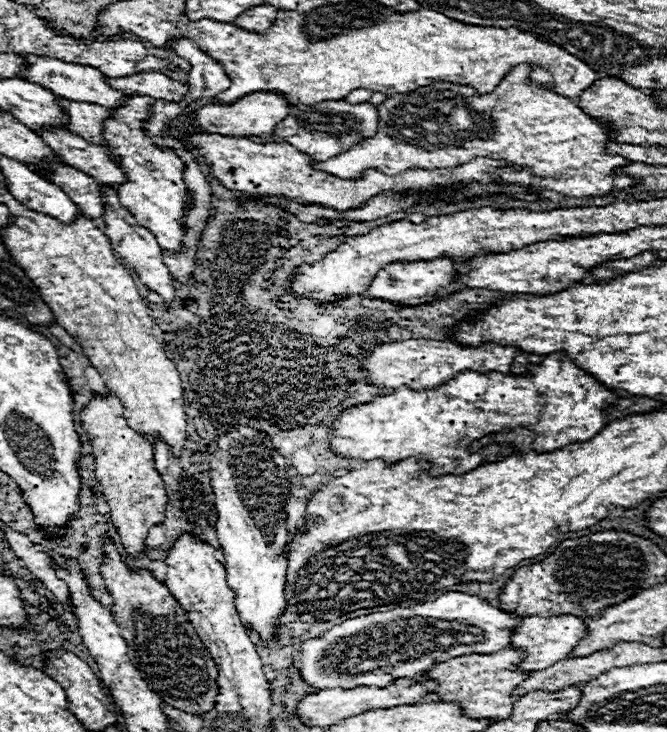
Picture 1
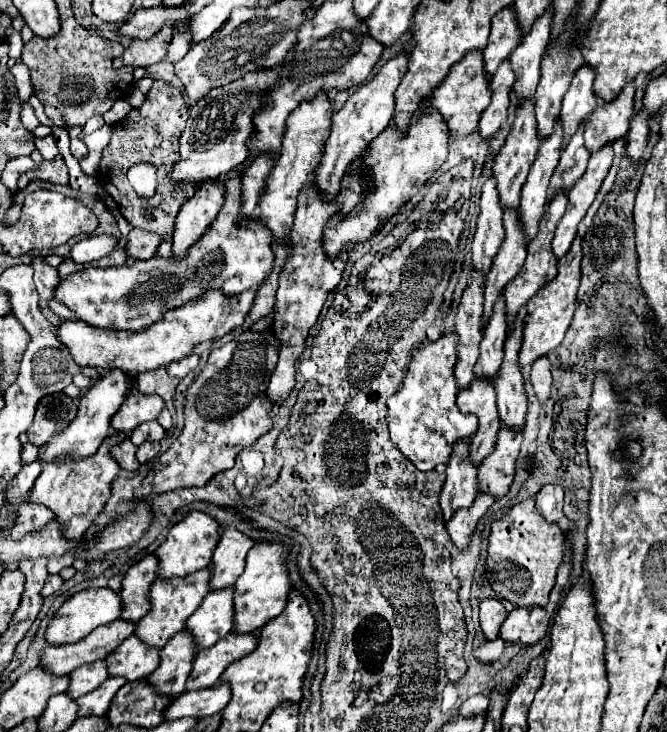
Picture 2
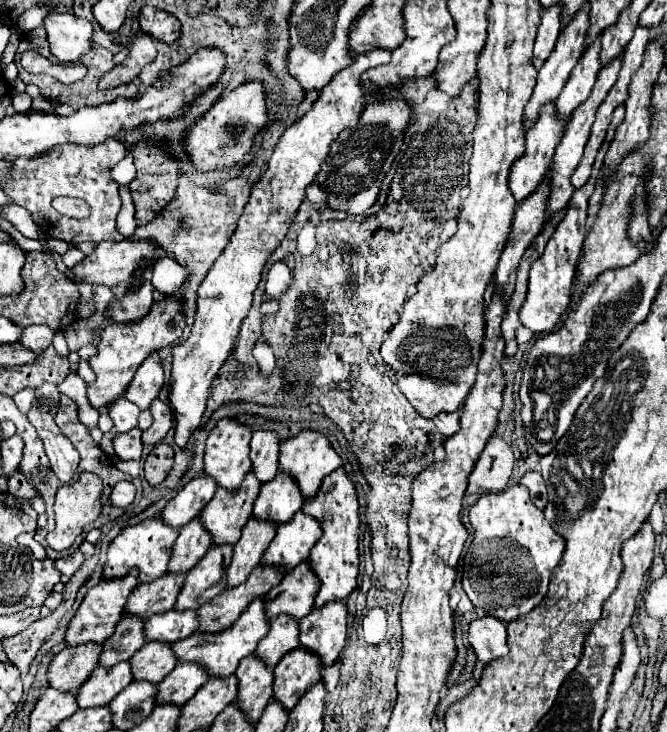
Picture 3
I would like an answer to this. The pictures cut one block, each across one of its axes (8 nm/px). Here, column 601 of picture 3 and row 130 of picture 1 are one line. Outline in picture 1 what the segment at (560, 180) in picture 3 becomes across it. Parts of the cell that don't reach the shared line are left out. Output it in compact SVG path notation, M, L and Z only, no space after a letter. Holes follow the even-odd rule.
M62 102L66 112L70 114L70 132L84 136L84 140L92 144L104 144L104 120L108 114L112 114L112 108L98 106L98 104L86 104L86 102Z

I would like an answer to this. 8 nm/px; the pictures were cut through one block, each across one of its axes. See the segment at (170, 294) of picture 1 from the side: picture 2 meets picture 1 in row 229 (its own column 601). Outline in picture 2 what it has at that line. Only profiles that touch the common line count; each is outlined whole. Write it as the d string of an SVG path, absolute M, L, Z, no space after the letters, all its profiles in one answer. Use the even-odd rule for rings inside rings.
M628 82L624 86L624 90L620 92L620 96L616 100L612 100L612 104L604 104L602 108L596 106L596 110L592 112L592 120L588 120L588 124L584 124L584 146L590 150L590 152L596 152L600 150L604 144L610 144L622 136L626 136L628 128L630 128L630 118L634 114L634 92L636 92L636 86L634 82Z

